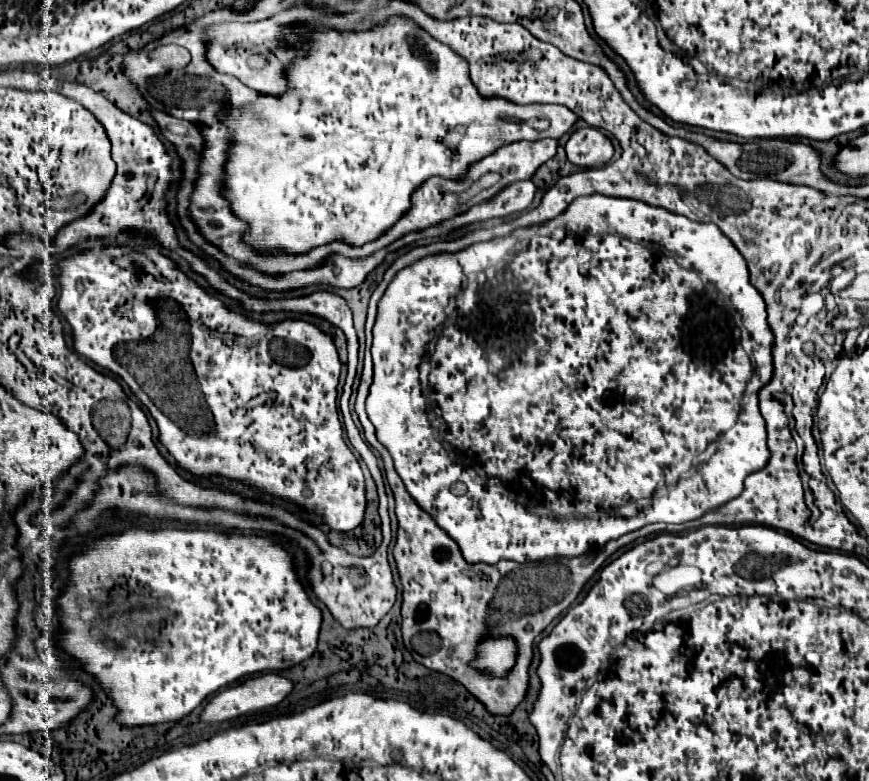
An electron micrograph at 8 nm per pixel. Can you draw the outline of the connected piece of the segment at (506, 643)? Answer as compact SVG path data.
M510 635L484 637L476 645L476 659L470 661L470 667L490 677L504 677L516 665L516 655L518 643Z

